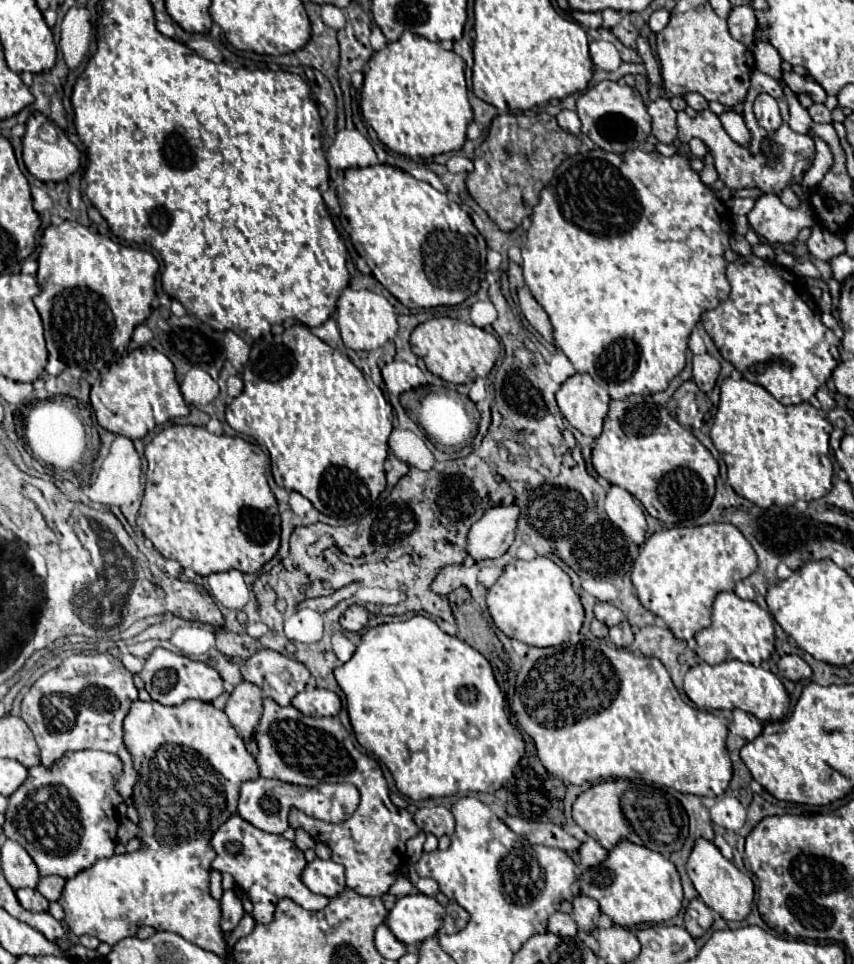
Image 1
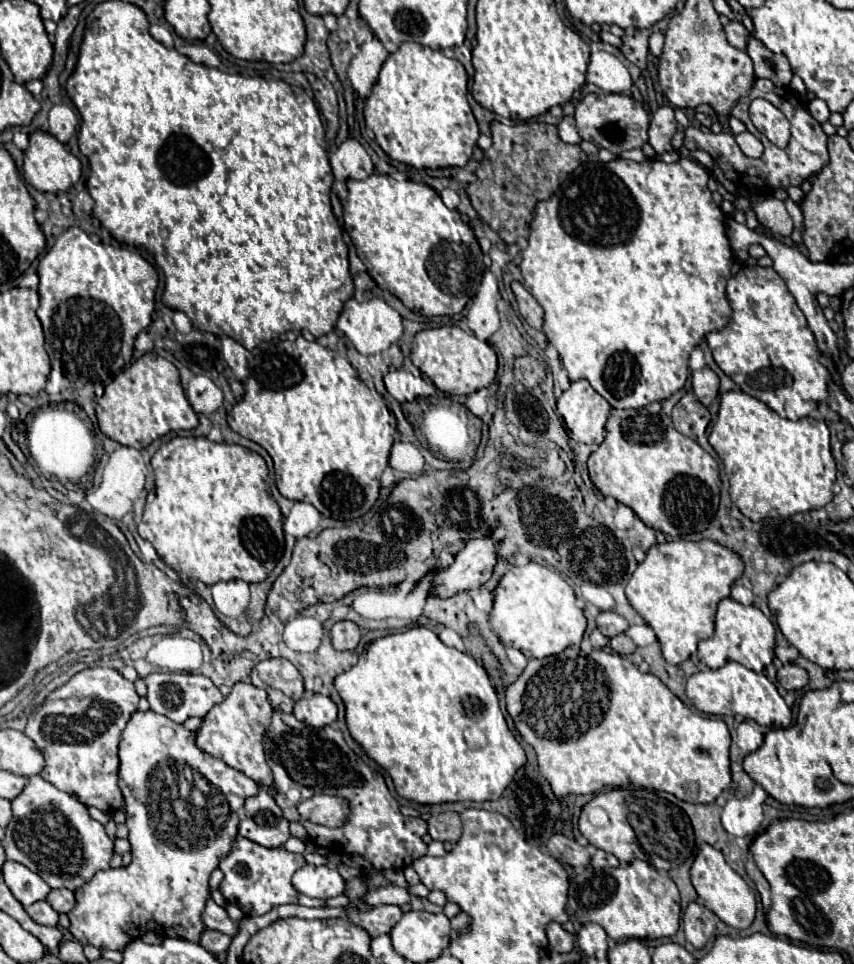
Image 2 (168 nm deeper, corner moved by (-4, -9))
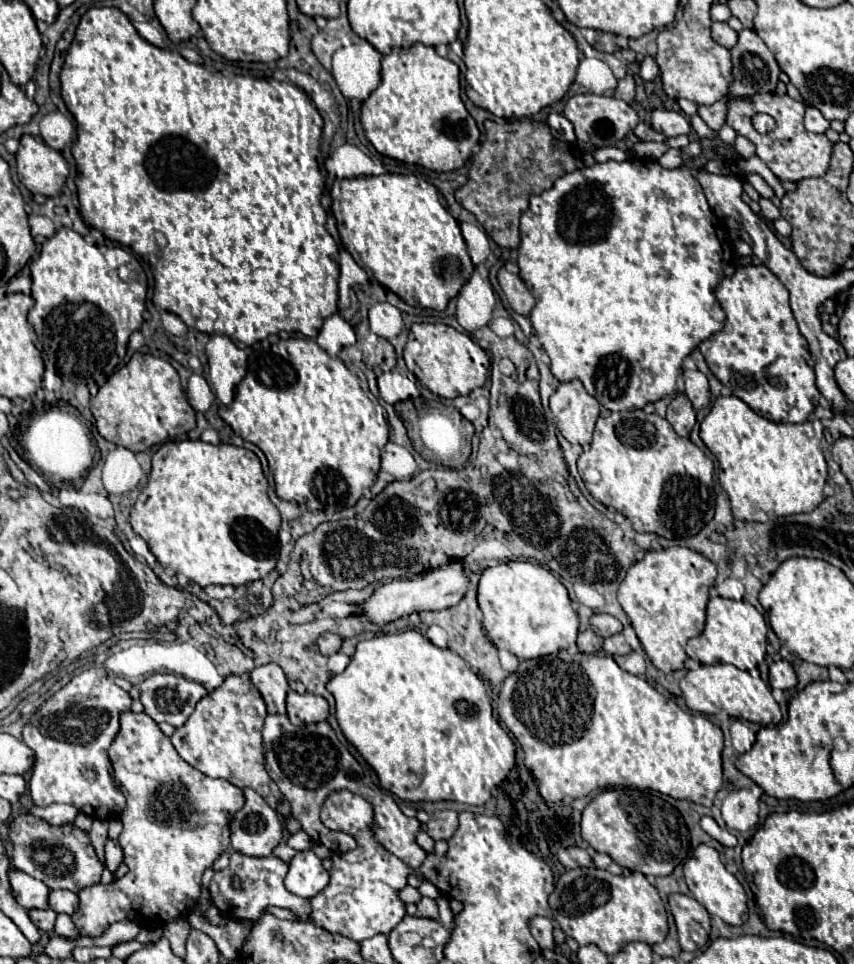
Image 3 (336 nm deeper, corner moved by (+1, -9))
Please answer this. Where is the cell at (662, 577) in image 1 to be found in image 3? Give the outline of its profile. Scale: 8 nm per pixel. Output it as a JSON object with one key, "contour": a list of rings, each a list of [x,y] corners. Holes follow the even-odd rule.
{"contour":[[[680,546],[664,548],[660,552],[648,552],[642,560],[634,562],[628,568],[626,578],[622,580],[622,584],[618,588],[618,602],[624,608],[626,616],[630,618],[632,628],[634,628],[644,652],[648,654],[650,662],[664,674],[680,670],[684,666],[684,660],[688,658],[686,650],[684,650],[686,642],[692,636],[698,636],[704,628],[708,588],[714,584],[714,580],[716,580],[716,566],[710,560],[706,560],[702,554],[688,550],[688,548],[680,548]]]}

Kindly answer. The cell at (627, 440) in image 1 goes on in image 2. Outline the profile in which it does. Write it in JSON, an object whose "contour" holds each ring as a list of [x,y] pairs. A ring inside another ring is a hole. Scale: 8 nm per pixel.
{"contour":[[[611,410],[605,424],[603,444],[589,456],[589,476],[603,496],[613,496],[617,502],[629,506],[649,528],[669,534],[673,538],[683,538],[693,532],[701,532],[713,520],[719,506],[719,464],[709,456],[695,440],[679,434],[671,418],[663,412],[649,414],[641,410]]]}

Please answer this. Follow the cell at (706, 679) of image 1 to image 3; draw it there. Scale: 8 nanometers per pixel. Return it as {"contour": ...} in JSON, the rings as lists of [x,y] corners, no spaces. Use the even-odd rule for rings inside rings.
{"contour":[[[722,662],[712,664],[712,666],[702,664],[698,670],[690,670],[680,680],[680,690],[692,712],[716,714],[716,702],[718,702],[720,712],[724,712],[736,720],[748,720],[748,722],[756,722],[762,726],[774,726],[782,720],[780,706],[772,698],[770,688],[764,686],[760,680],[756,686],[756,680],[748,672],[744,672],[732,664],[722,664]]]}

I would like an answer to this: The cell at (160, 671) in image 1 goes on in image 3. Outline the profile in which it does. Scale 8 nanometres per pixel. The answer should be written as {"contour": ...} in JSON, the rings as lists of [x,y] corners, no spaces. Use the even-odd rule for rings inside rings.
{"contour":[[[152,674],[140,684],[144,712],[154,722],[168,722],[176,728],[190,718],[196,702],[206,694],[202,684],[174,674]]]}

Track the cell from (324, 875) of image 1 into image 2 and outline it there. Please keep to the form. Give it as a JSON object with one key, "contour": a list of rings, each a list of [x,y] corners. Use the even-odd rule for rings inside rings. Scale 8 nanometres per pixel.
{"contour":[[[305,864],[293,876],[293,886],[311,898],[333,898],[345,890],[345,880],[337,870],[327,866],[311,866]]]}

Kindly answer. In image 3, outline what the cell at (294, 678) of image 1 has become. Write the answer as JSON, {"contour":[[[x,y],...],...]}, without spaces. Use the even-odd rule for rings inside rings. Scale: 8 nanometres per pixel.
{"contour":[[[264,664],[250,672],[252,684],[260,690],[268,714],[286,714],[286,694],[288,694],[288,680],[280,666]]]}

